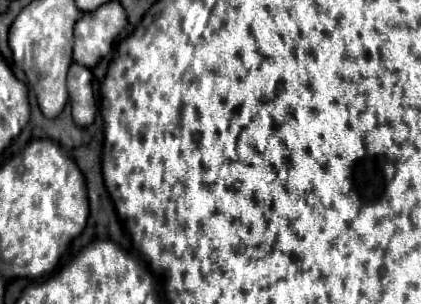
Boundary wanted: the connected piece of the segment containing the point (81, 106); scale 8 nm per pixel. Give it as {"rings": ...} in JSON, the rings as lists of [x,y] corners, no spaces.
{"rings":[[[73,62],[67,76],[69,100],[73,106],[73,120],[77,126],[89,126],[97,114],[97,100],[91,84],[91,70]]]}

